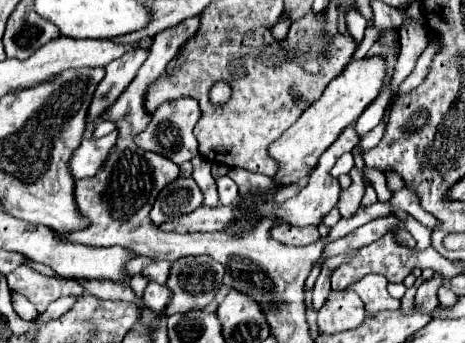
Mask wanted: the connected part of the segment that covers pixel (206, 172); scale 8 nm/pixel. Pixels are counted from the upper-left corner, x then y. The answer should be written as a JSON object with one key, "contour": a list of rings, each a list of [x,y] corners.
{"contour":[[[193,158],[191,160],[193,164],[193,180],[197,182],[197,186],[201,188],[205,200],[203,204],[209,207],[217,207],[219,205],[219,196],[217,192],[217,182],[215,178],[211,176],[211,162],[207,158]]]}

